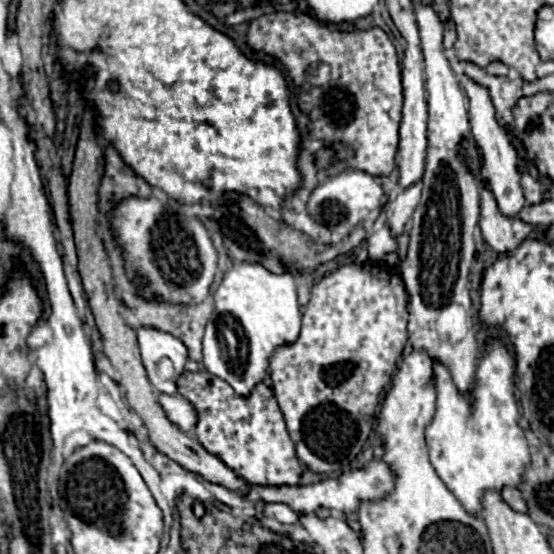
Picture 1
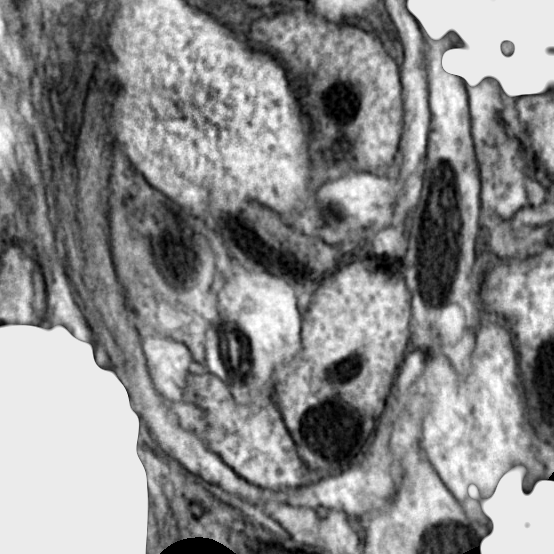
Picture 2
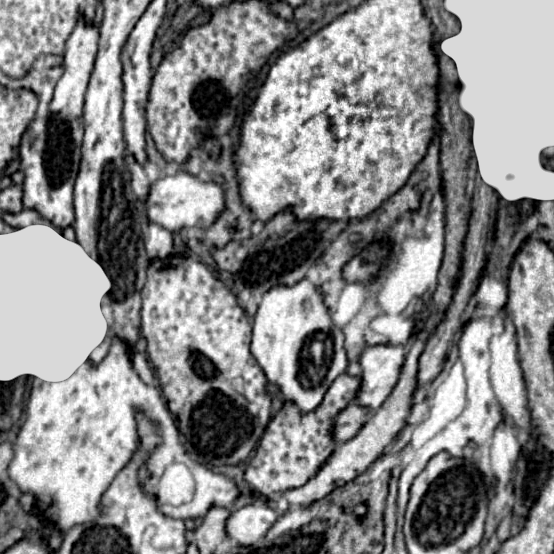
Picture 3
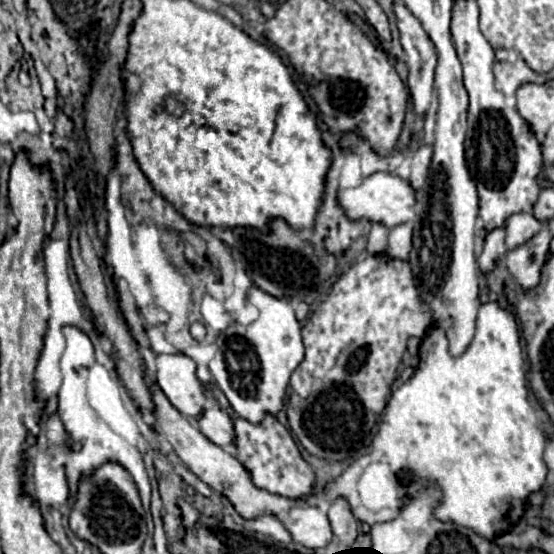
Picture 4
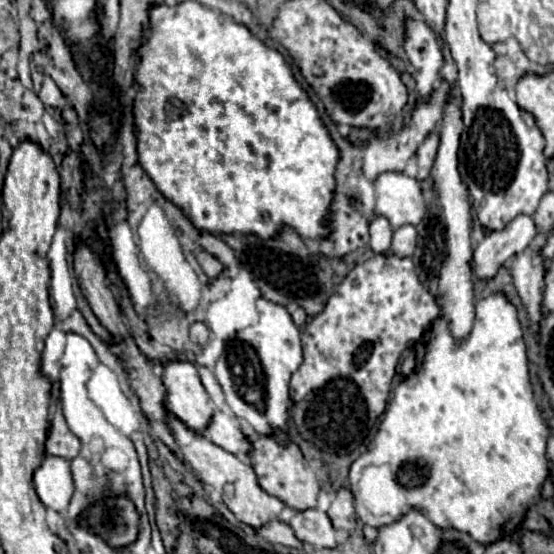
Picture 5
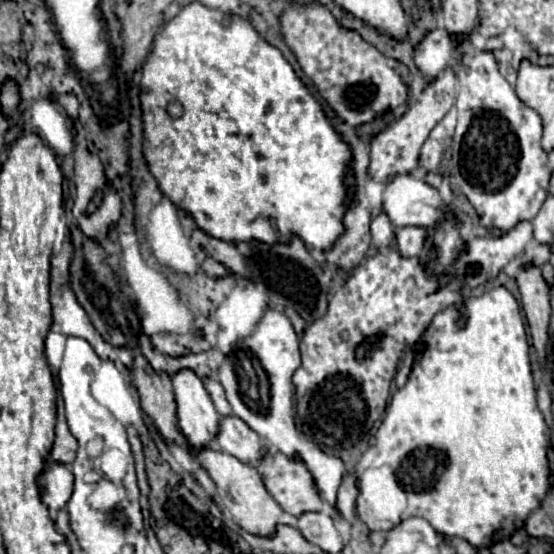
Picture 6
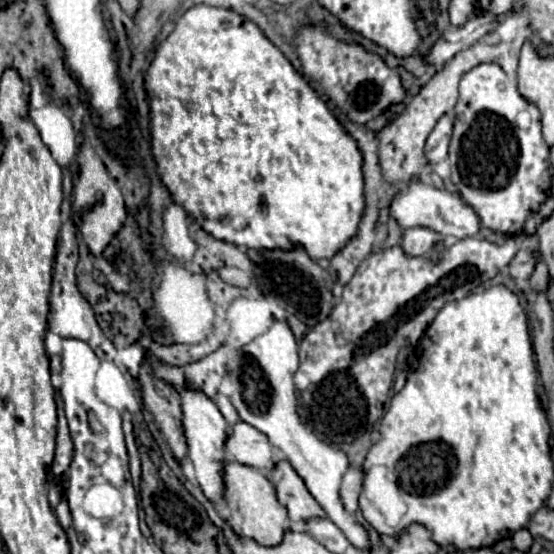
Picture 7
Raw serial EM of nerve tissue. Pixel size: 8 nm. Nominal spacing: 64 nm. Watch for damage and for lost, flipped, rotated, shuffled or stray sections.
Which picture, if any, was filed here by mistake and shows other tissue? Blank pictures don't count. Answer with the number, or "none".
none

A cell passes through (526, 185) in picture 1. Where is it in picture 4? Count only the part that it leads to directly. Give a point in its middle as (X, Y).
(550, 201)

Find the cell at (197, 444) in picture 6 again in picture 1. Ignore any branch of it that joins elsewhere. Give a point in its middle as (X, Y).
(153, 344)

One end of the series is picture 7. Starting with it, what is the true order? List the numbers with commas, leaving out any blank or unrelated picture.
7, 6, 5, 4, 3, 2, 1

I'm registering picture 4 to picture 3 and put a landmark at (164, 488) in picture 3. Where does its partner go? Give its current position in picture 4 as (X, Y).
(389, 488)

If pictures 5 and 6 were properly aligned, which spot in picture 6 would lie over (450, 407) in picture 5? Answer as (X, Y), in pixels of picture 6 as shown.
(450, 407)

